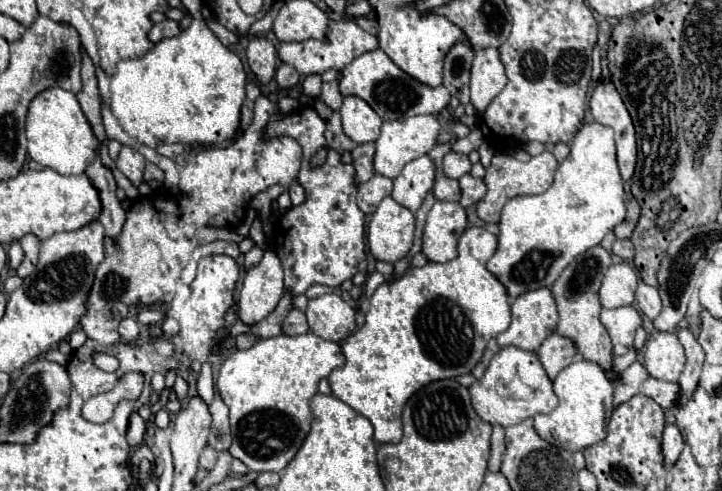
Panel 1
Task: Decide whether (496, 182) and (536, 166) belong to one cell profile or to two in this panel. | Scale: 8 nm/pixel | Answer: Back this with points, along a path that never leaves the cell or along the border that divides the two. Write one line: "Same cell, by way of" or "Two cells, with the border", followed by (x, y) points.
Same cell, by way of (516, 177)

